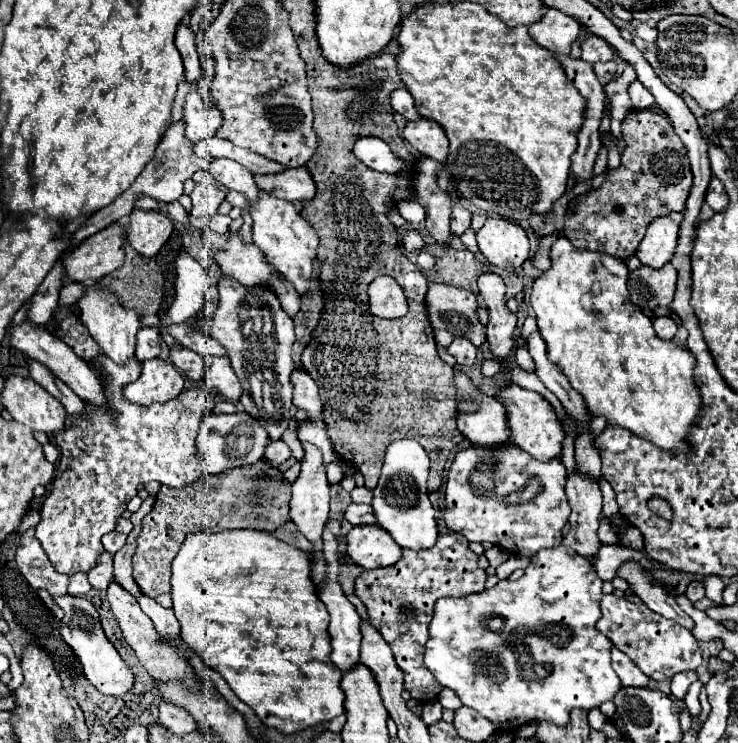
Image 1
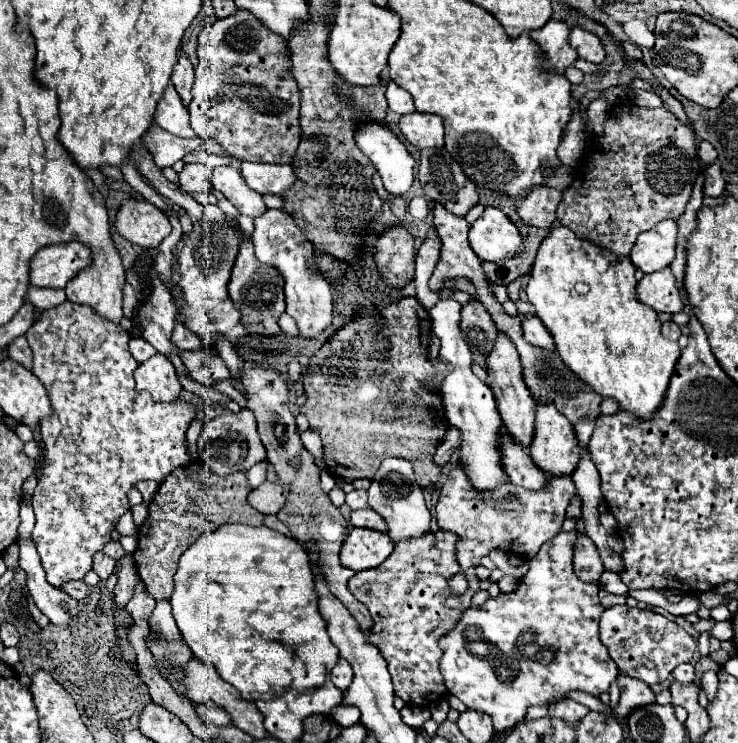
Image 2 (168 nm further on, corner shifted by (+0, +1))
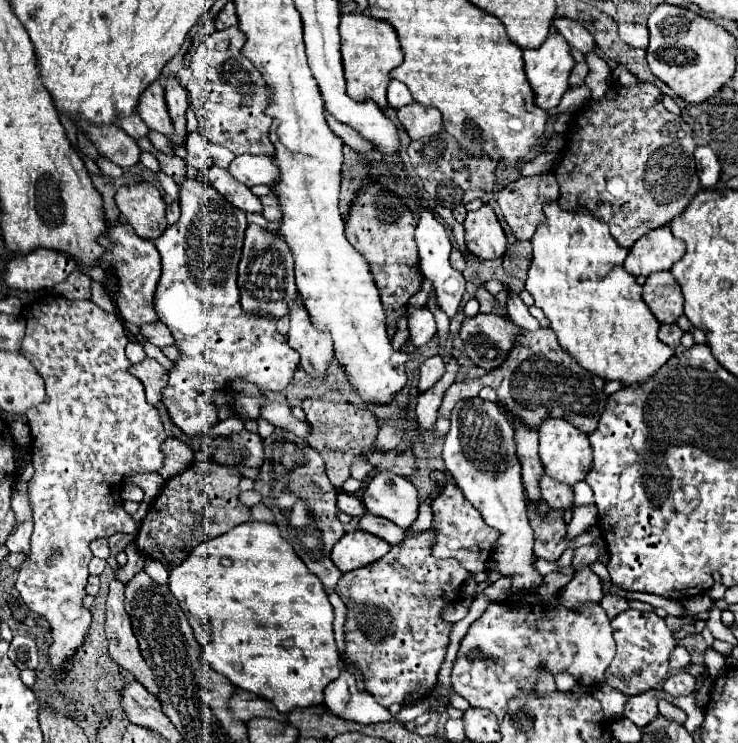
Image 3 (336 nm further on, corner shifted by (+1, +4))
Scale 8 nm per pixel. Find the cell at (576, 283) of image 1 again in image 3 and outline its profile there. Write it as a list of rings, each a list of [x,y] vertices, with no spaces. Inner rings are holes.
[[[553,202],[545,206],[545,216],[545,224],[539,224],[531,238],[533,262],[525,282],[527,292],[535,298],[535,306],[545,312],[563,350],[567,350],[567,354],[571,354],[571,358],[575,358],[585,370],[603,378],[605,382],[617,380],[623,386],[647,382],[673,356],[673,348],[657,338],[659,322],[643,302],[641,286],[635,282],[635,276],[623,268],[629,250],[619,246],[611,238],[609,228],[591,218],[587,212],[565,212],[559,210],[557,202]]]

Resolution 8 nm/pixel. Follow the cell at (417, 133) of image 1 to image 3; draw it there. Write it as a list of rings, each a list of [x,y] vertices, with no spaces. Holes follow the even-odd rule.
[[[415,104],[403,106],[397,110],[397,118],[411,136],[411,140],[419,140],[425,136],[435,136],[441,130],[441,114],[435,108],[425,108]]]

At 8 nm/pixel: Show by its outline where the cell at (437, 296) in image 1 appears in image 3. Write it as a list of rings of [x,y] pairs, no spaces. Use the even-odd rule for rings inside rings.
[[[497,314],[465,316],[459,328],[465,352],[477,366],[485,370],[493,370],[503,364],[519,332],[519,326]]]

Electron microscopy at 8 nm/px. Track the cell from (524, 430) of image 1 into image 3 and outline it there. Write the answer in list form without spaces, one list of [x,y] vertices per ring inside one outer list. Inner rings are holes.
[[[545,418],[539,426],[539,458],[545,474],[571,486],[583,480],[587,468],[591,468],[591,444],[581,430],[575,430],[575,426],[563,422],[563,418]]]

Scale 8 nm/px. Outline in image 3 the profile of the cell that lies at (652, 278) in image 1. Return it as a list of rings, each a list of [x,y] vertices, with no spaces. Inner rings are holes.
[[[669,270],[647,276],[647,282],[643,284],[643,300],[659,322],[673,324],[683,314],[681,286]]]

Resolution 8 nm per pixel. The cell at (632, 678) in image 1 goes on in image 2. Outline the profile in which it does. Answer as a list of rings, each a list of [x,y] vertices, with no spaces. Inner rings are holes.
[[[620,673],[618,675],[618,685],[622,689],[622,695],[620,695],[618,705],[614,707],[614,713],[620,719],[626,719],[632,709],[638,709],[638,707],[644,707],[644,705],[652,705],[656,701],[652,689],[642,681],[636,681],[636,679],[626,677],[626,675]]]

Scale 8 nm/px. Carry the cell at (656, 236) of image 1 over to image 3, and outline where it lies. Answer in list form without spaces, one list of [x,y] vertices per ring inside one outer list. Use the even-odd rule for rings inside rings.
[[[661,226],[633,244],[625,258],[625,270],[633,276],[649,276],[659,270],[669,270],[683,254],[685,242],[675,238],[669,226]]]

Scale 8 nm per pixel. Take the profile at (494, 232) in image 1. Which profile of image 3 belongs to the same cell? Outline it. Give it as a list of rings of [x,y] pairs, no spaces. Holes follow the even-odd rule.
[[[485,204],[475,212],[467,212],[463,228],[469,252],[479,256],[481,260],[501,258],[507,252],[505,232],[491,206]]]

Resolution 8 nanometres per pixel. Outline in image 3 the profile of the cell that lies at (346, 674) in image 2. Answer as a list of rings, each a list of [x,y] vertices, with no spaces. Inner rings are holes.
[[[341,670],[339,678],[335,678],[325,688],[325,706],[335,716],[359,724],[377,724],[391,720],[391,712],[387,708],[379,706],[371,694],[357,690],[355,676],[347,670]]]

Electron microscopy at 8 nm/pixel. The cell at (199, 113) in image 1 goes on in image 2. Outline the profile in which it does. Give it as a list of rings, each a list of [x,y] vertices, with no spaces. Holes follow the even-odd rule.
[[[172,85],[164,91],[164,97],[156,105],[154,123],[182,139],[196,137],[196,133],[192,131],[192,127],[188,123],[188,109],[184,107],[180,95],[176,93],[176,89]]]

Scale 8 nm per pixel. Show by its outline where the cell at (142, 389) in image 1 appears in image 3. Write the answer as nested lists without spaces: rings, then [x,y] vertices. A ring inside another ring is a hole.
[[[145,358],[143,362],[133,364],[129,370],[133,376],[137,376],[143,382],[147,402],[157,406],[161,402],[161,392],[167,386],[167,370],[159,366],[159,362],[153,358]]]

